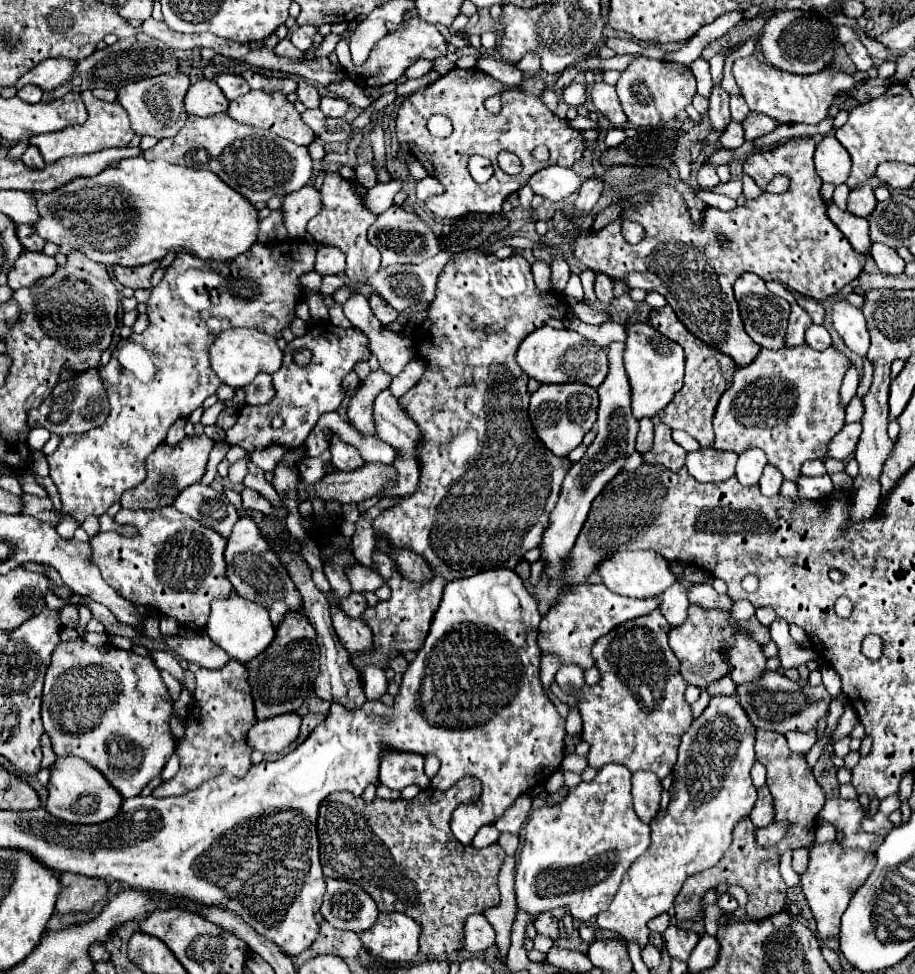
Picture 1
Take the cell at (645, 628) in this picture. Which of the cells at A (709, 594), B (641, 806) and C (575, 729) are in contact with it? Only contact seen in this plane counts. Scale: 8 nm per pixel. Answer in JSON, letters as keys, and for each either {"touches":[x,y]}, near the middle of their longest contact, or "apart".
{"A":"apart","B":{"touches":[648,770]},"C":{"touches":[581,719]}}

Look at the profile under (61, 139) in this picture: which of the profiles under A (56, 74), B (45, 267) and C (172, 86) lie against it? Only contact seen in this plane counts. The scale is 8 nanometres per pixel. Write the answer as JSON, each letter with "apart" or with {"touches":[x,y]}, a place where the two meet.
{"A":"apart","B":"apart","C":{"touches":[127,117]}}

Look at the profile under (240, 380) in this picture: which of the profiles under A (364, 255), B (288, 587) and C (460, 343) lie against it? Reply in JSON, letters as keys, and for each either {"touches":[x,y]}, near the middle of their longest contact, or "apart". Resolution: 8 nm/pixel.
{"A":"apart","B":"apart","C":"apart"}

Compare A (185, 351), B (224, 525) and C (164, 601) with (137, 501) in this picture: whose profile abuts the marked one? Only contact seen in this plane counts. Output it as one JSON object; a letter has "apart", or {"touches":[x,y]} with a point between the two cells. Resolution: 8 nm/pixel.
{"A":{"touches":[145,471]},"B":{"touches":[184,489]},"C":{"touches":[147,509]}}

